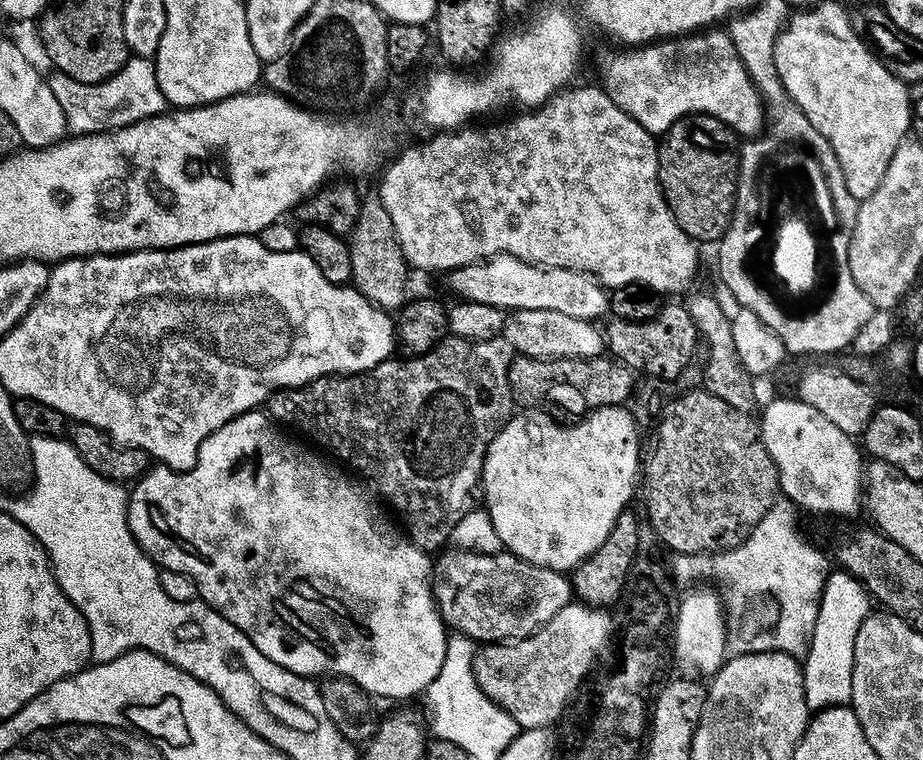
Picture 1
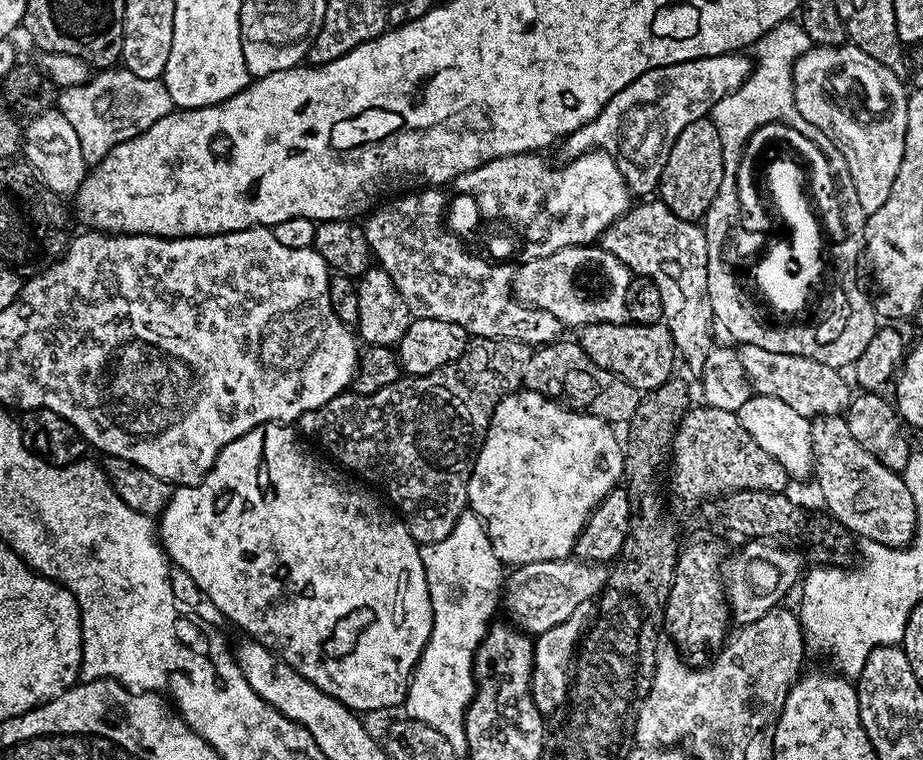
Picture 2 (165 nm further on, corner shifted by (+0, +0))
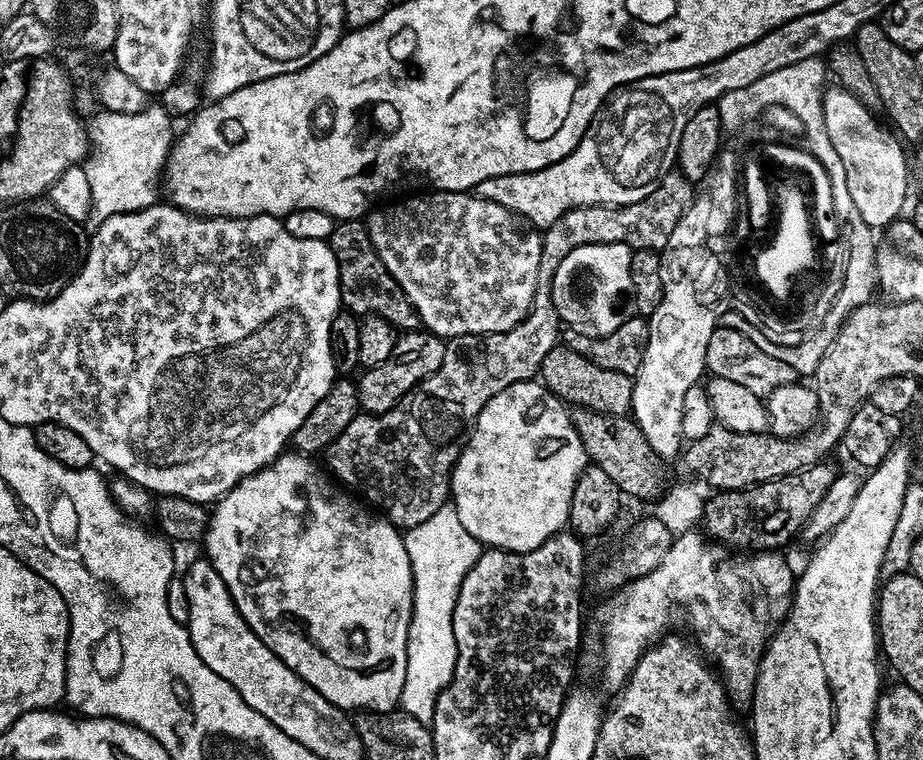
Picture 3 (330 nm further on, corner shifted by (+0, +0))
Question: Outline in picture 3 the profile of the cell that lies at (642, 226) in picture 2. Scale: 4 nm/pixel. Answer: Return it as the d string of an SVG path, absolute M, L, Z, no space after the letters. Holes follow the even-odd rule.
M673 170L667 172L658 186L654 188L653 193L648 194L646 198L640 199L632 204L621 204L619 206L611 205L592 205L590 207L572 208L566 214L562 214L562 218L558 218L558 222L554 222L549 228L543 229L542 232L542 258L538 266L538 282L536 283L536 293L534 294L534 302L531 310L526 314L526 318L522 318L522 322L518 322L518 326L514 326L505 332L490 332L482 336L453 336L445 343L444 361L442 366L438 366L438 370L434 374L430 374L421 384L411 388L410 391L400 399L397 404L390 410L379 414L358 414L354 418L354 422L350 422L350 426L346 426L346 430L342 430L342 434L338 434L338 438L334 443L326 449L326 457L328 456L328 464L331 475L335 477L341 485L347 486L349 489L357 488L358 491L364 492L363 499L365 501L373 500L377 504L375 507L387 519L391 520L397 528L407 530L418 526L422 522L426 522L426 518L430 518L430 514L438 514L438 510L444 504L449 503L450 493L452 490L452 471L458 462L460 452L468 444L468 436L476 427L476 419L482 410L482 406L486 406L486 402L490 402L490 398L494 398L494 394L498 394L502 390L506 390L506 386L514 386L514 382L522 382L523 380L533 379L539 373L542 366L542 358L546 358L546 354L550 354L550 350L554 350L562 340L562 321L558 310L554 306L554 302L550 298L552 291L552 275L558 270L558 262L562 262L562 258L566 258L566 254L570 254L570 250L574 250L578 246L586 246L587 244L626 244L629 248L635 250L638 248L655 248L662 250L667 246L668 239L674 232L674 228L678 226L679 220L684 214L685 208L692 202L694 197L693 181L687 180L681 172Z

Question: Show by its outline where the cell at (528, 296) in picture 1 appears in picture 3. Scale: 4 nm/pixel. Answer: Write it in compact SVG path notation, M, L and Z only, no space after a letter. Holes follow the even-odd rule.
M587 244L570 250L558 262L550 298L565 325L603 334L618 330L622 322L637 315L634 282L630 282L632 253L633 249L626 244Z

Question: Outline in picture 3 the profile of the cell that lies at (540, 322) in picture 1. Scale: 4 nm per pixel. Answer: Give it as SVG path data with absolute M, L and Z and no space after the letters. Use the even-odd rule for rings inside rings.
M424 190L421 196L408 196L405 200L400 200L397 204L388 204L385 208L381 206L373 207L366 217L370 242L374 242L374 250L378 250L378 258L390 270L390 274L402 286L406 298L412 303L412 311L420 315L420 323L427 331L441 338L451 338L453 336L482 336L490 332L505 332L531 310L536 293L536 283L538 282L538 266L542 258L542 236L535 227L529 226L516 213L509 208L498 206L486 198L466 192L441 192L439 190Z

